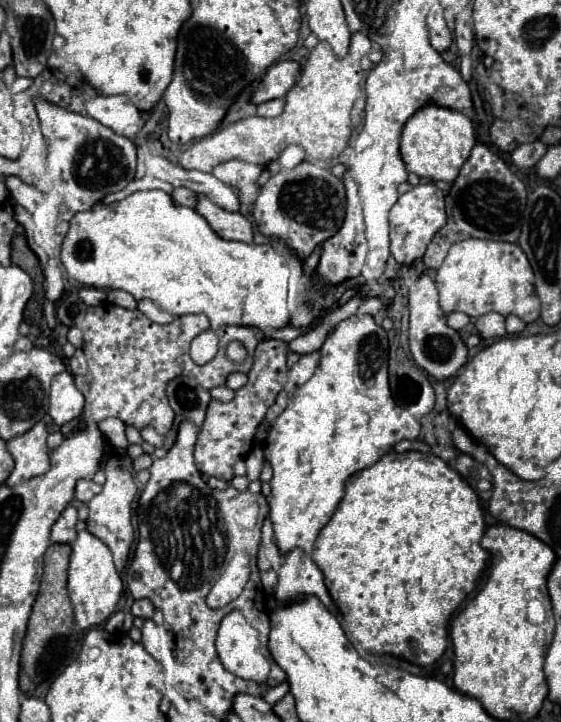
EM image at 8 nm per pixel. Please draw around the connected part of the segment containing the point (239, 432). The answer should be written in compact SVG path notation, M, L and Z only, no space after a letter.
M264 339L258 343L254 353L254 365L248 373L248 383L236 391L236 397L228 403L212 399L206 409L206 419L200 427L198 441L194 447L194 459L202 473L230 481L234 477L234 463L246 459L254 447L254 435L258 425L264 421L268 407L276 401L288 379L288 345L278 339Z

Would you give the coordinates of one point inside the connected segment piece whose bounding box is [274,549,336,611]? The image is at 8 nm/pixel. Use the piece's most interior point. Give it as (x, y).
(299, 575)

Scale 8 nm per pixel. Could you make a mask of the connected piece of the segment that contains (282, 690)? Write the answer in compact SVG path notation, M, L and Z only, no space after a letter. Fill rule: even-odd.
M284 681L284 683L278 683L276 687L270 687L262 697L264 697L270 705L274 705L274 703L280 701L288 691L290 691L290 689L288 689L288 685L286 685L286 681Z

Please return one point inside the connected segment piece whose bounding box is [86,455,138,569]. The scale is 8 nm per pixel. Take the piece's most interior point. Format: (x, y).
(108, 512)

